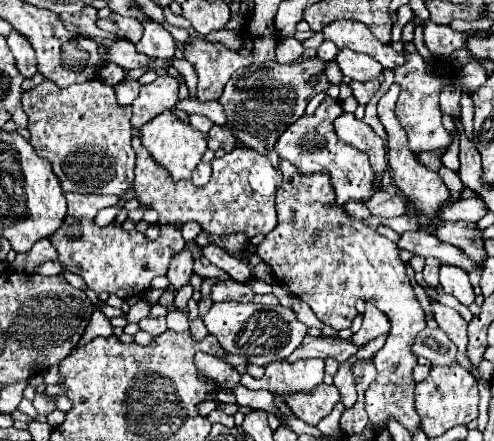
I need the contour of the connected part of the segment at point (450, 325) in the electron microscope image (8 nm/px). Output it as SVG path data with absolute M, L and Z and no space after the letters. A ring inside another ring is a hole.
M433 304L433 318L437 320L439 328L457 344L456 362L471 372L471 363L466 356L467 350L467 322L455 312L453 308L447 308L443 304Z

